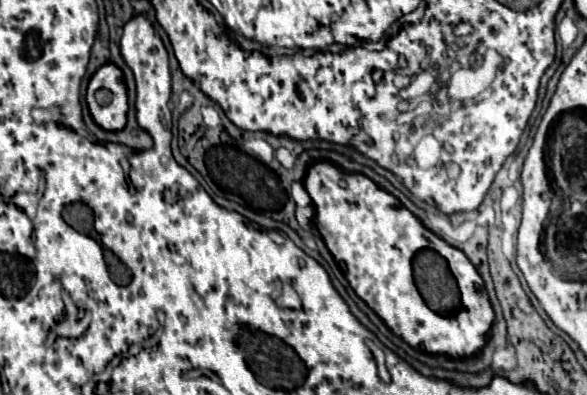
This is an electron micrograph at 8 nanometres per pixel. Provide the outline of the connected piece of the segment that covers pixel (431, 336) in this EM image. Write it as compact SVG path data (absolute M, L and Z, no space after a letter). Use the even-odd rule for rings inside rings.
M314 163L306 173L304 189L312 197L316 209L314 227L322 235L332 257L346 263L350 287L392 333L400 335L416 351L448 355L452 359L482 353L494 325L494 311L480 273L460 249L428 231L394 195L360 173L344 173L330 163ZM436 251L442 251L442 257L438 257ZM454 277L460 277L460 289ZM460 293L466 293L466 307L460 301ZM456 311L460 311L456 317L442 317Z

